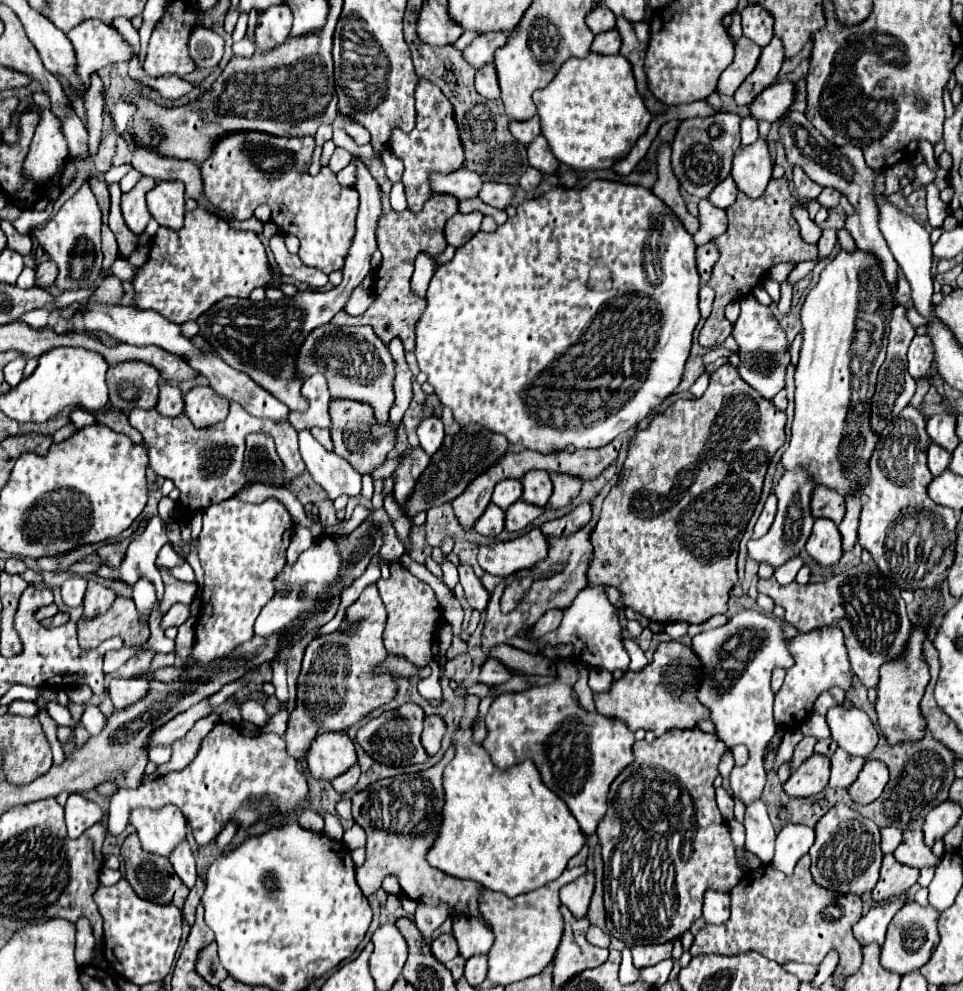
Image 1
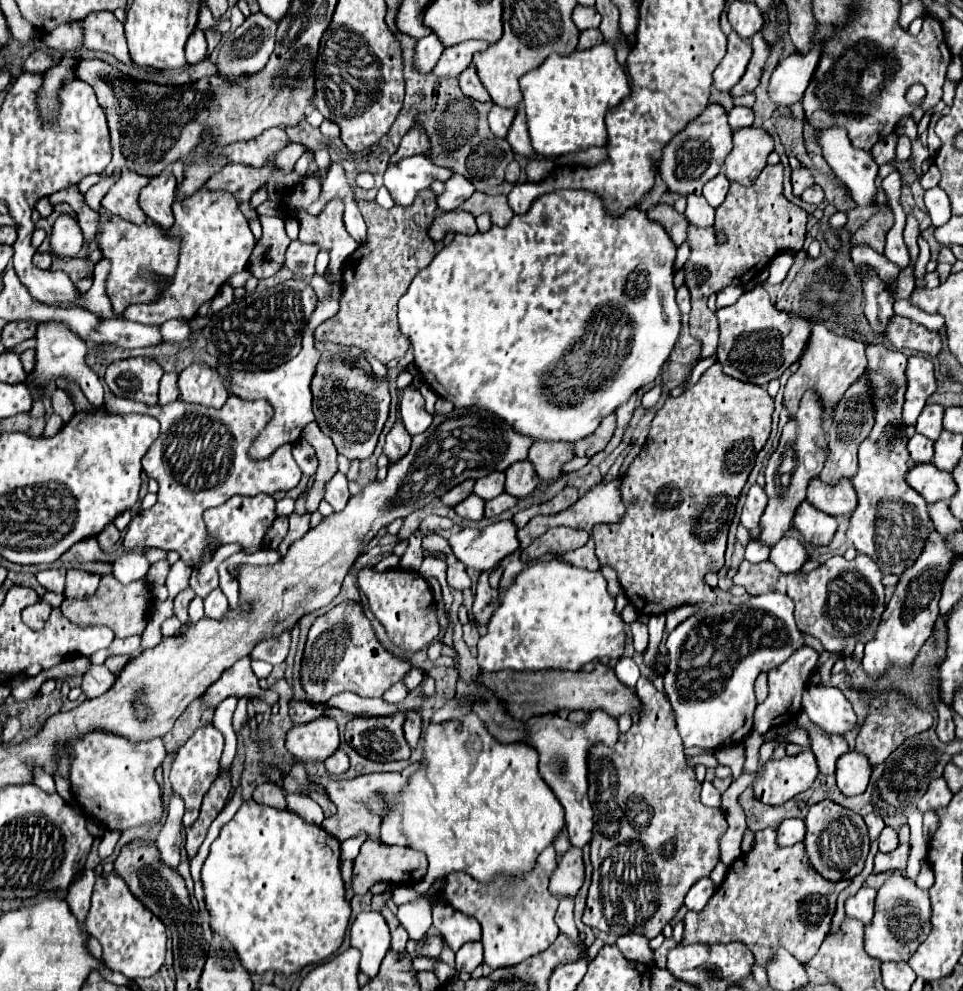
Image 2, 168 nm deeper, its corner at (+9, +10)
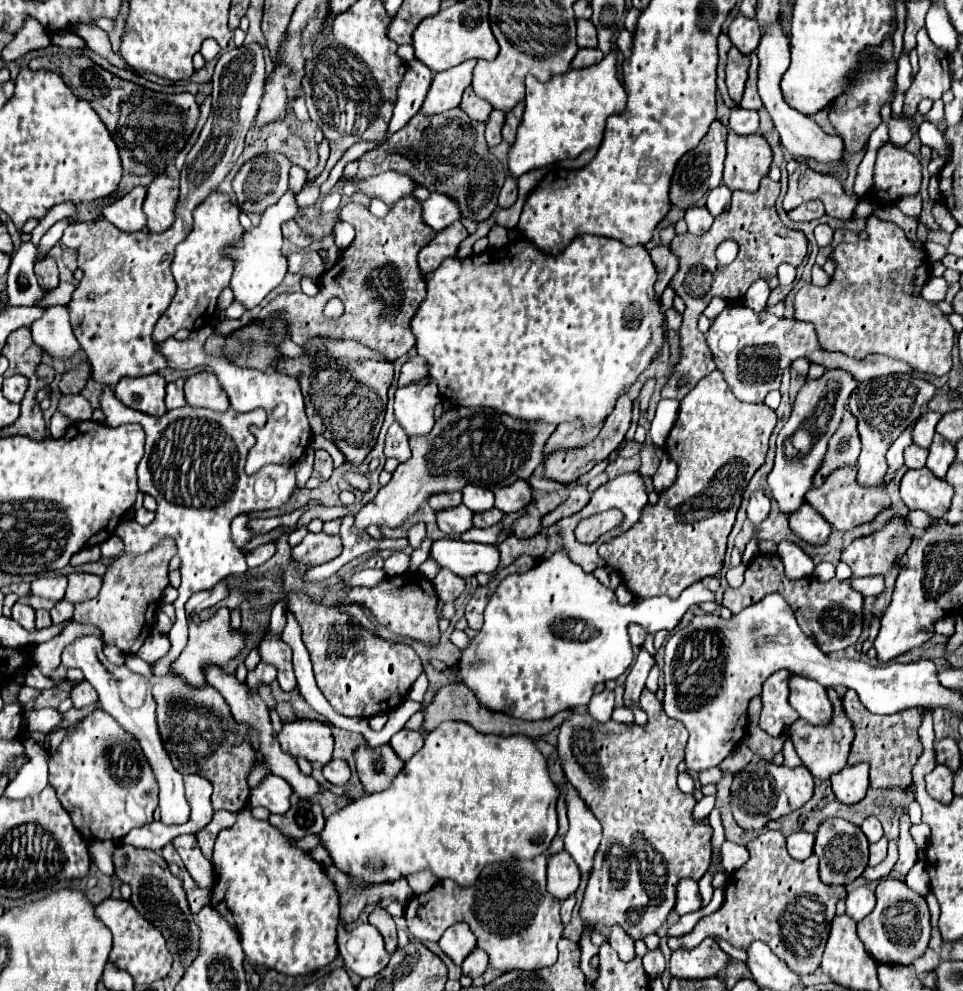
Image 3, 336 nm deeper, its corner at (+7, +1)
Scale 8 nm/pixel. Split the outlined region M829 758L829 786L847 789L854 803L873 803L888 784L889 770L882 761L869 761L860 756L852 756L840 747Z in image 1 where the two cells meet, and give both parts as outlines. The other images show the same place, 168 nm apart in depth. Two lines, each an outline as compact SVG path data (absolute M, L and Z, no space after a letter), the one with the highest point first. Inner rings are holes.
M840 747L836 748L836 752L829 758L831 762L829 786L844 789L850 788L851 783L854 783L858 772L867 760L860 756L849 755Z
M866 760L847 792L852 802L867 805L880 797L888 780L889 770L885 763Z

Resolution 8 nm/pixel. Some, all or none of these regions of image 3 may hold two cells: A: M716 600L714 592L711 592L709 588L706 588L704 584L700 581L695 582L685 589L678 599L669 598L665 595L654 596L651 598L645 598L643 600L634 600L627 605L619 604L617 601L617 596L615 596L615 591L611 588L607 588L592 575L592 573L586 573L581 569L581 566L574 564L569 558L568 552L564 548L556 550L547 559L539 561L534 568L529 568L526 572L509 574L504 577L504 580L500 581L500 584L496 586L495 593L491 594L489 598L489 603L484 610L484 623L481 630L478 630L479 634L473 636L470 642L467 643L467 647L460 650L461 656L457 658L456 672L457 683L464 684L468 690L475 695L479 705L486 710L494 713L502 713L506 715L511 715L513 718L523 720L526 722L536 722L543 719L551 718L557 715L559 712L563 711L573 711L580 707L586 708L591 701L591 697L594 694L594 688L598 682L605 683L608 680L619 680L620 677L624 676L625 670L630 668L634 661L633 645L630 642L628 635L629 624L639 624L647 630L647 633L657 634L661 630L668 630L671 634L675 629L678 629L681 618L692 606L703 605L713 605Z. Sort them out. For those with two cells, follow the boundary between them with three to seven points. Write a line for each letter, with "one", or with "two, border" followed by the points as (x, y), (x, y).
A: one

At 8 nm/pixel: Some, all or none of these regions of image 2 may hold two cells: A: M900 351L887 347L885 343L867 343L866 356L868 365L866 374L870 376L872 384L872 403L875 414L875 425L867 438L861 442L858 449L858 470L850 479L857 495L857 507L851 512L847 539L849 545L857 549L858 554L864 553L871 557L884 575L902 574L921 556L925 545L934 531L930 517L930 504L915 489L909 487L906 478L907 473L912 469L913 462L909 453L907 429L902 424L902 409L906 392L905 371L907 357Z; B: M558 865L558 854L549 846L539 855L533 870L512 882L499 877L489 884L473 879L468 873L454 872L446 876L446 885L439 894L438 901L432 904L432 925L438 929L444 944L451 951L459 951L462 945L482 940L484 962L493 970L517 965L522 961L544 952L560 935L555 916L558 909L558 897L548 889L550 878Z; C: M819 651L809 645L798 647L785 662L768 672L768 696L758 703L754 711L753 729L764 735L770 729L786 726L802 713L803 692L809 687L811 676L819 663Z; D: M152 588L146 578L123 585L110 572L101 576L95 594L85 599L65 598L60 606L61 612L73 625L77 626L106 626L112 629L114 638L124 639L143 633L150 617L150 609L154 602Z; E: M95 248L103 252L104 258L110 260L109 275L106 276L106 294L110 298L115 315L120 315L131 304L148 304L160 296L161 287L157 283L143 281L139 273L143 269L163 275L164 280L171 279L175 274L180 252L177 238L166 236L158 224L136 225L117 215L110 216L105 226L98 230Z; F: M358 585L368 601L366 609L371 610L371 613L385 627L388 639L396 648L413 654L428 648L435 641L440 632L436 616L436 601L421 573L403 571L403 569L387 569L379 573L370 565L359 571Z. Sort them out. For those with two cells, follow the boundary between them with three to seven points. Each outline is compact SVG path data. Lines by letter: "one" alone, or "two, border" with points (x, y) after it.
A: one
B: two, border (439, 897), (447, 900), (458, 911), (472, 916), (480, 925), (482, 939)
C: one
D: one
E: one
F: one

